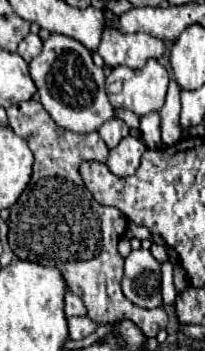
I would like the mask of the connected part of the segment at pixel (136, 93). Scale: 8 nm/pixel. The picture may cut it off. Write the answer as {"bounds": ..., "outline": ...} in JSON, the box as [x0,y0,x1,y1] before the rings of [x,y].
{"bounds":[106,60,170,116],"outline":[[[148,60],[144,68],[138,70],[128,66],[112,68],[106,84],[112,82],[122,82],[122,90],[118,94],[108,94],[110,104],[116,110],[130,110],[136,116],[144,116],[164,106],[170,76],[158,60]]]}

